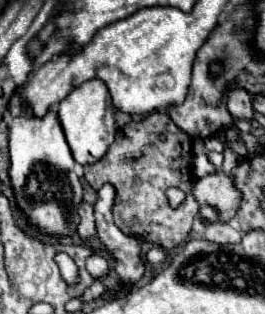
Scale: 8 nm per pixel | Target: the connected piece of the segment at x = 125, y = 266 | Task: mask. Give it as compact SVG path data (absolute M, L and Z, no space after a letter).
M103 184L99 188L99 196L95 202L95 224L97 224L97 236L105 244L105 248L115 256L115 270L117 274L129 282L139 280L145 272L145 260L141 256L141 246L137 238L131 238L123 234L115 222L113 222L113 192L115 190L111 184Z

